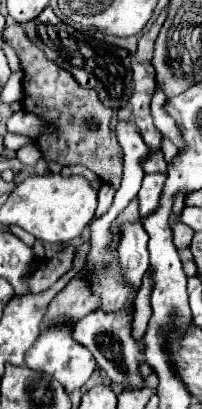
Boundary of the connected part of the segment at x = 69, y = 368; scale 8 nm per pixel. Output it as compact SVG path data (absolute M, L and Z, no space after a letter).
M42 332L40 338L34 342L34 346L26 352L26 366L52 376L66 388L66 392L82 388L96 368L94 356L90 356L90 352L80 344L74 344L70 334L72 332Z

